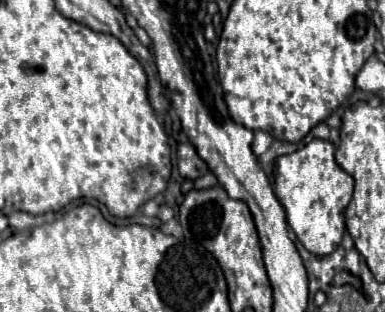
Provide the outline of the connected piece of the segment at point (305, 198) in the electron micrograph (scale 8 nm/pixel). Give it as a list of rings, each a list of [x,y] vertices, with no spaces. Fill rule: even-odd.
[[[313,139],[303,149],[281,155],[275,165],[275,195],[285,207],[287,223],[303,247],[315,257],[333,253],[345,233],[345,209],[353,197],[353,177],[335,163],[335,147],[329,141]]]

